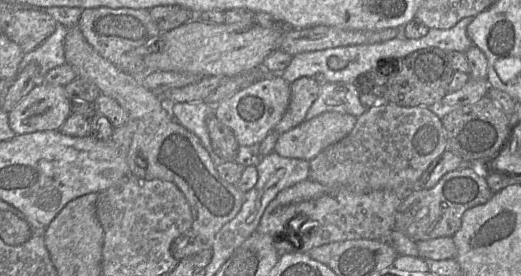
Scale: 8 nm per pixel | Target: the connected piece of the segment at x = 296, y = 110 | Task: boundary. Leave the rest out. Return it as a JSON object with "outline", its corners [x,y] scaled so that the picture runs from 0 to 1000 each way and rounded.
{"outline":[[[578,279],[557,304],[557,366],[526,478],[541,486],[585,438],[585,420],[610,355],[614,304],[601,279]]]}

